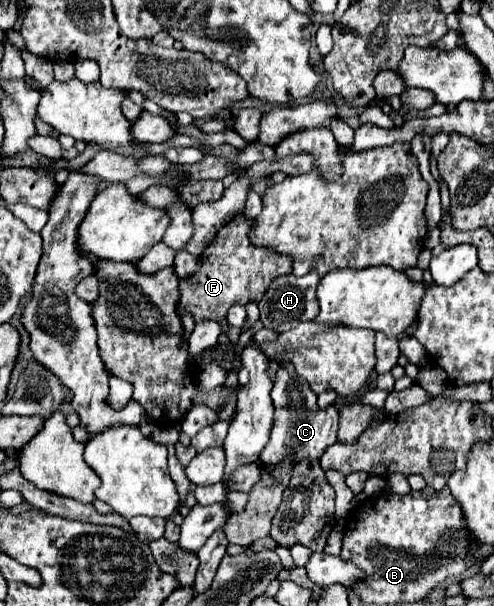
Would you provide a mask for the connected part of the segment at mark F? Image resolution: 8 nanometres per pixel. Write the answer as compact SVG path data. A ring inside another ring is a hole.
M235 215L229 223L225 223L211 245L201 253L201 269L189 279L179 281L179 303L177 313L191 313L193 321L221 321L227 317L231 305L247 305L259 303L261 295L267 291L269 283L275 277L291 273L291 259L287 255L277 255L277 251L269 251L265 247L253 247L249 241L249 231L253 227L253 219L243 215Z

